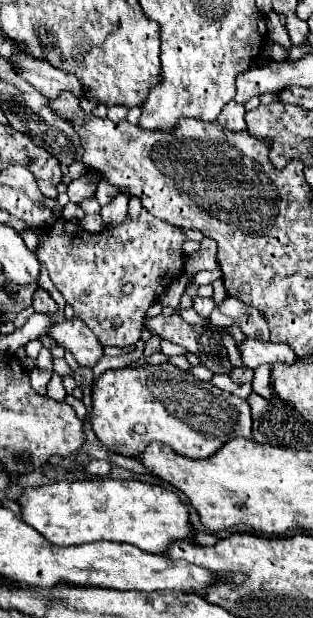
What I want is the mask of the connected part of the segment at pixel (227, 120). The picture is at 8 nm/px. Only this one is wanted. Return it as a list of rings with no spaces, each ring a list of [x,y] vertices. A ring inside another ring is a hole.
[[[228,102],[222,110],[222,114],[218,116],[218,124],[226,130],[246,130],[246,122],[244,122],[244,106],[238,102]]]

